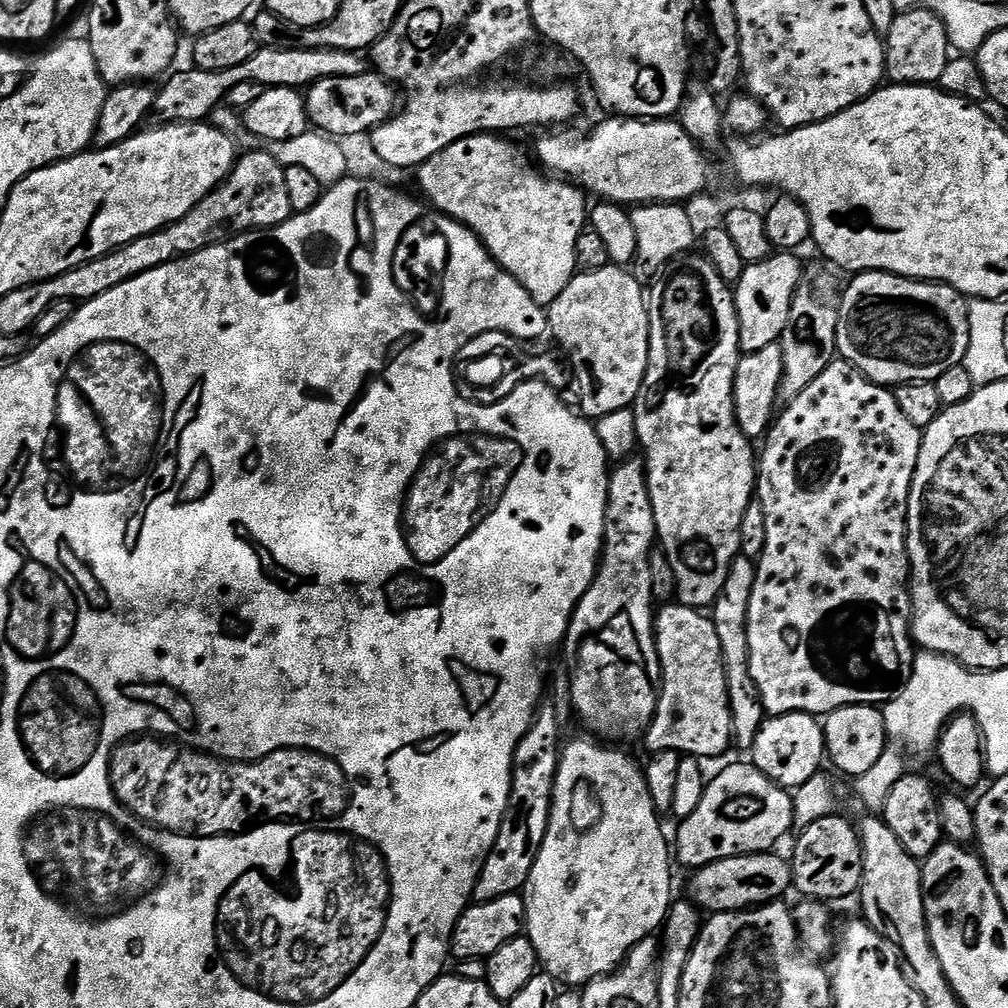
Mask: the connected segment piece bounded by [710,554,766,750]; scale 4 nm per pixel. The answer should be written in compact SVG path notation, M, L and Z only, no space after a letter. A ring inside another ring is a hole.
M743 554L737 556L728 568L726 582L710 609L712 621L718 630L718 642L722 642L722 658L728 683L728 701L732 711L732 738L735 747L744 748L744 750L751 749L754 738L758 738L758 730L764 725L766 719L756 683L750 674L748 611L750 610L750 594L754 594L755 577L756 561Z

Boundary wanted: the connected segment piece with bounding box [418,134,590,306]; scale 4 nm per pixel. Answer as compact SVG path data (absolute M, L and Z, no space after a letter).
M477 134L462 138L446 146L446 150L434 154L434 158L420 165L418 175L420 188L424 191L423 199L431 207L451 220L465 224L484 243L484 247L499 262L500 267L505 268L527 290L534 302L551 306L558 294L566 290L572 277L577 275L574 246L578 242L578 234L589 219L590 208L588 204L584 205L585 193L575 183L553 178L539 167L536 168L528 165L527 158L508 138L501 138L496 134Z

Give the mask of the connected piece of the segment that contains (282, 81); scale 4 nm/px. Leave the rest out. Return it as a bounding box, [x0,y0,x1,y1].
[155,47,366,122]

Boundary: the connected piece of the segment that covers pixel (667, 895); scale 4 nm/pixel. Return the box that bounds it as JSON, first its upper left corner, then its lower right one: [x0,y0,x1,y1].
[522,739,674,986]

